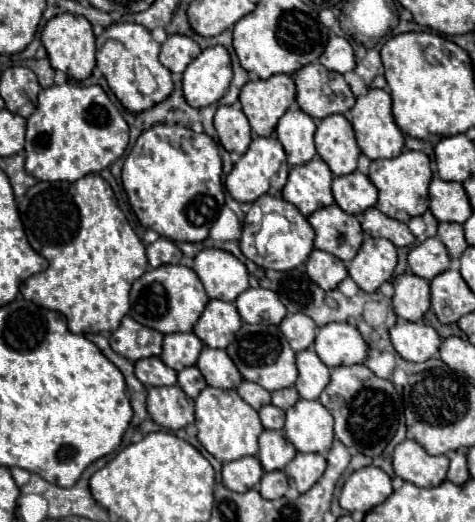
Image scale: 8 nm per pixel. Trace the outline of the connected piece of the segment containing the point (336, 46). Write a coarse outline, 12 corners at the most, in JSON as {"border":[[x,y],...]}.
{"border":[[330,37],[322,57],[326,69],[348,73],[356,69],[352,45]]}

